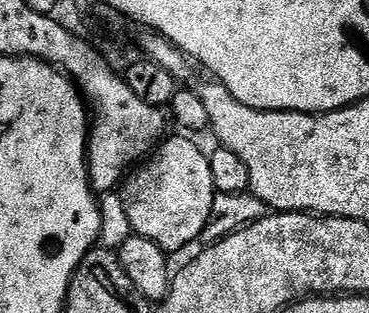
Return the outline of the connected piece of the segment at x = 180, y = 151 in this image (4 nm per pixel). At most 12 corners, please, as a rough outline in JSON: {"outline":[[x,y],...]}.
{"outline":[[168,137],[121,186],[130,229],[168,252],[217,193],[194,137]]}

